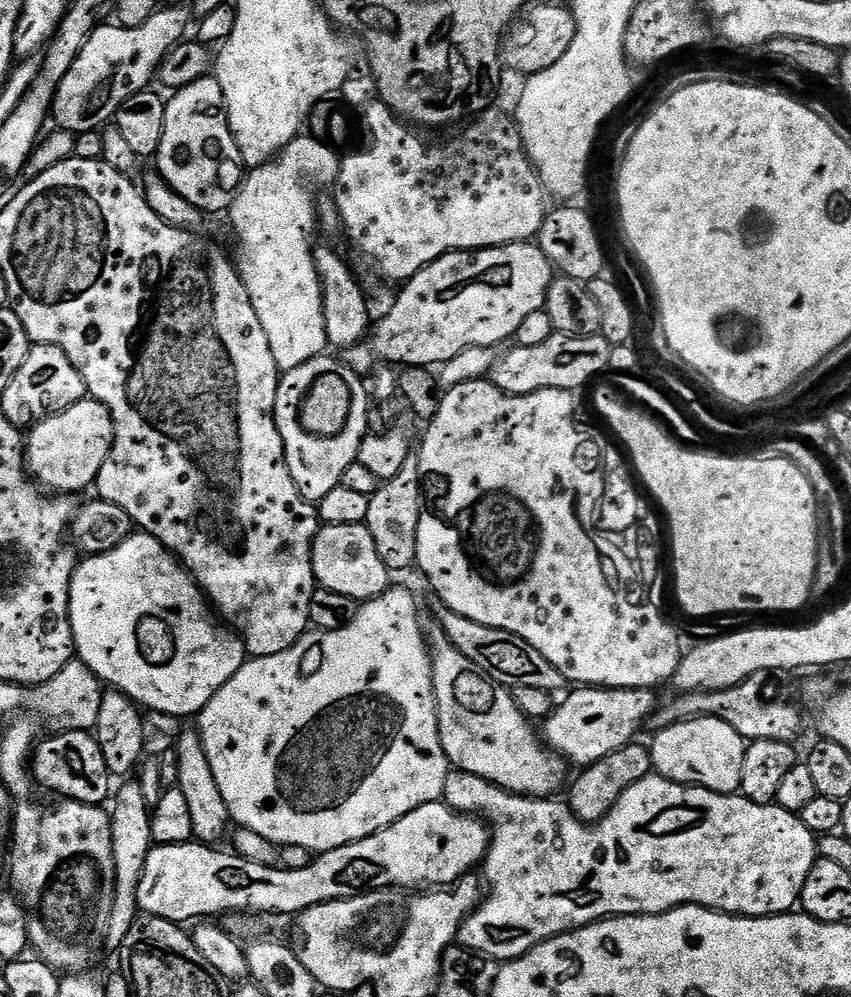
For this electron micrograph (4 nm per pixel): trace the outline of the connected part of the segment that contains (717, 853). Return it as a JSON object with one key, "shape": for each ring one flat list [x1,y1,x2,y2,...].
{"shape":[[459,770,449,771,442,800,456,812,475,814,491,825,492,842,488,846,488,855,482,865,486,895,476,909,466,917,464,925,460,927,458,940,471,952,478,952,481,956,487,956,497,962,517,960,534,946,555,936,561,936,564,932,572,932,576,928,594,924,597,920,606,920,610,916,653,916,668,912,672,908,681,908,683,904,697,904,699,908,712,908,715,912,726,912,729,916,783,916,791,913,799,905,806,880,810,878,818,859,818,837,810,830,806,830,797,813,787,812,775,802,770,804,750,802,745,796,739,794,693,788,691,784,679,784,659,774,650,774,634,782,634,786,630,786,620,795,610,814,597,824,583,824,572,813,572,807,563,799,518,796,514,792,507,792,506,789,490,783,486,778,478,778,478,774]]}

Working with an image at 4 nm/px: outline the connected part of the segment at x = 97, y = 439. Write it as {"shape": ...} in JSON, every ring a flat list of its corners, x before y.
{"shape":[[85,398,31,425,26,436,24,462,29,476,41,489,52,494,77,494,95,485,98,470,102,470,102,462,106,462,113,442,114,422,110,410,102,402]]}

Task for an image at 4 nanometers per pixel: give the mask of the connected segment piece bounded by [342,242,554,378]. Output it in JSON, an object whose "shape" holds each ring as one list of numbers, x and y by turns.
{"shape":[[536,242,478,248,474,252,448,252,442,258,418,270,418,274,406,281,401,287,404,289,401,290,400,297,393,302,392,309,377,324,375,321,371,325,366,342,343,349,342,359,350,370,364,378,377,367,378,362,388,366,400,364,399,366,409,368,431,369,432,364,447,364,468,347,495,349,503,340,511,341,515,337,518,326,522,326,522,321,529,314,543,309,553,279,553,266]]}

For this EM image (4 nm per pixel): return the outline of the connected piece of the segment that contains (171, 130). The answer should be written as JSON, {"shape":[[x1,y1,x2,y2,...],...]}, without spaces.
{"shape":[[209,74,190,82,190,86,175,89,166,100,166,126,162,126,162,142,154,157,160,177,180,195,205,214,227,213,244,183,246,169,240,158,234,134,228,125,228,111,224,105,224,91,215,75]]}

